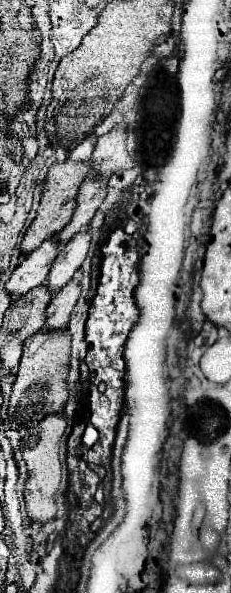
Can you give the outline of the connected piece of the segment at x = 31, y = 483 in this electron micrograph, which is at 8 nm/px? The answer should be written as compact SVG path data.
M47 415L37 427L29 429L25 433L25 437L21 439L21 453L23 459L29 467L29 479L25 485L25 507L27 507L27 515L33 523L41 523L45 525L53 515L55 515L55 491L59 487L59 479L61 479L61 463L59 463L59 439L65 431L65 419L63 415Z

